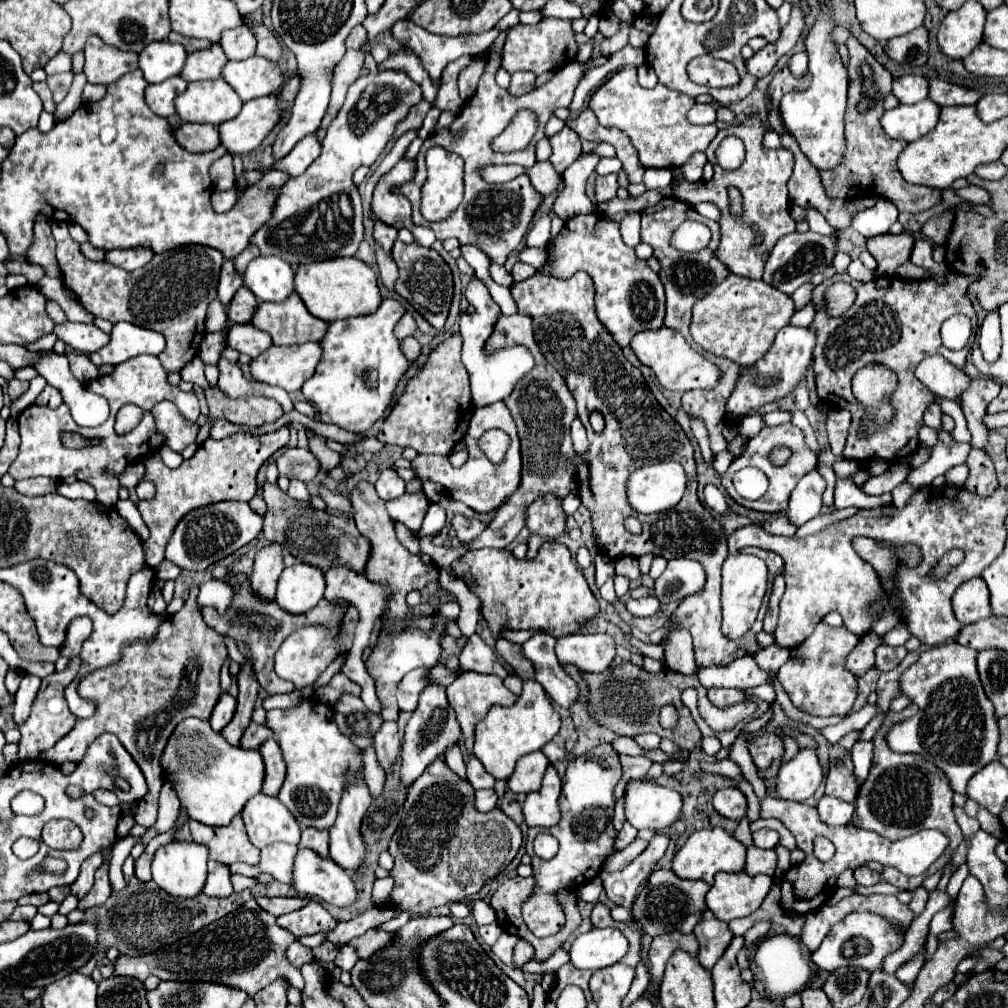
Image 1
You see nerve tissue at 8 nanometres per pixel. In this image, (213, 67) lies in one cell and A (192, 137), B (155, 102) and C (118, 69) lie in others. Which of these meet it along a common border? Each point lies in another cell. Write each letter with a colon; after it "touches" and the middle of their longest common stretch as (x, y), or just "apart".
A: apart
B: touches (182, 78)
C: apart

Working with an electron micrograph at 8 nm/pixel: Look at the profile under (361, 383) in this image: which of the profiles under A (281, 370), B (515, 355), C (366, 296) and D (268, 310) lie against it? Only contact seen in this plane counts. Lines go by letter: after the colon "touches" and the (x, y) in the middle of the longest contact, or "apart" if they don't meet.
A: touches (315, 367)
B: apart
C: touches (357, 315)
D: touches (324, 333)

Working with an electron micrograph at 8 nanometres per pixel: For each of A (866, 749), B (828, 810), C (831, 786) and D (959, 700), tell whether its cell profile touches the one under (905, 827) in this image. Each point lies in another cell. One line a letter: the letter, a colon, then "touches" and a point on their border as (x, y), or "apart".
A: touches (871, 762)
B: touches (852, 812)
C: touches (857, 793)
D: touches (917, 753)

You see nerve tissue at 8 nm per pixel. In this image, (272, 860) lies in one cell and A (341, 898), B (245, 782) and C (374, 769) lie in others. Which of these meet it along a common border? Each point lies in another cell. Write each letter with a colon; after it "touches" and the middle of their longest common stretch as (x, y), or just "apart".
A: touches (292, 866)
B: apart
C: apart

